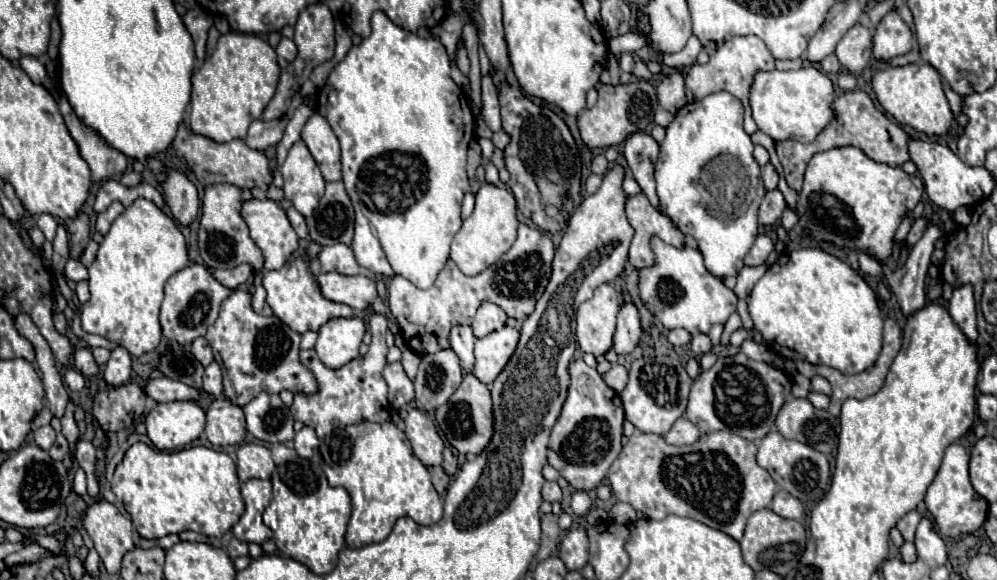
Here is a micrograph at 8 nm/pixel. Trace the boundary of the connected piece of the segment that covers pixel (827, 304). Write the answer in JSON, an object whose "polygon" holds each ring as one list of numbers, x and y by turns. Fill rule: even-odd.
{"polygon":[[821,248,781,254,755,284,749,314,767,346,791,360,825,364,843,374,859,374,875,364,883,342,883,316,865,278]]}

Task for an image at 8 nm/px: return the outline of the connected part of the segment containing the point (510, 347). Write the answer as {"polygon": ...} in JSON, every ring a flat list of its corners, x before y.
{"polygon":[[503,326,497,332,477,338,473,374,483,384,491,384,499,376,499,372,505,368,511,354,515,352,517,340,519,340,519,332,511,326]]}

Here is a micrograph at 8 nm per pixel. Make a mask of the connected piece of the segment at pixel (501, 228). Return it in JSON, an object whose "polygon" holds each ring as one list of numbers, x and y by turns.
{"polygon":[[483,184,475,194,475,210,473,214,463,220,461,230,455,234,451,244,451,260,459,266,465,276,477,276,493,262,497,262,515,242,517,238,517,216,515,216,515,198,509,190]]}

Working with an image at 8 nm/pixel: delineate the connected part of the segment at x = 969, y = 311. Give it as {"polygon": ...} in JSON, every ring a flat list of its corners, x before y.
{"polygon":[[961,284,953,290,953,296,949,300,949,312,957,326,963,330,963,334,969,340,977,340,977,312,975,312,975,296,971,284]]}

